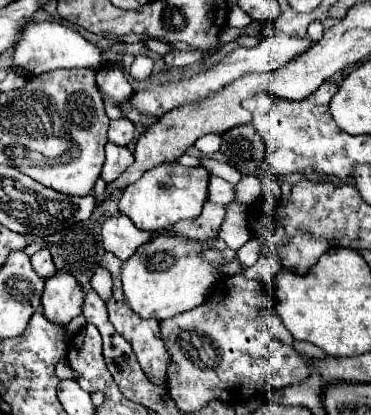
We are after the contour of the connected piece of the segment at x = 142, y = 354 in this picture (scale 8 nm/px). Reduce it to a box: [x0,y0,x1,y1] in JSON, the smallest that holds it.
[101,253,169,387]

